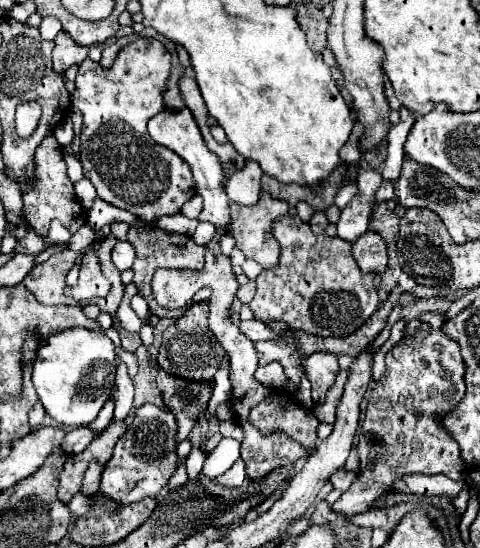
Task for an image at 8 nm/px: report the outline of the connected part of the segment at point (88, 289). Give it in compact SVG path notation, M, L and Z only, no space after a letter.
M92 248L82 260L78 286L70 288L70 296L76 300L84 300L84 298L94 298L94 296L106 296L108 292L110 292L110 282L104 278L96 250Z

